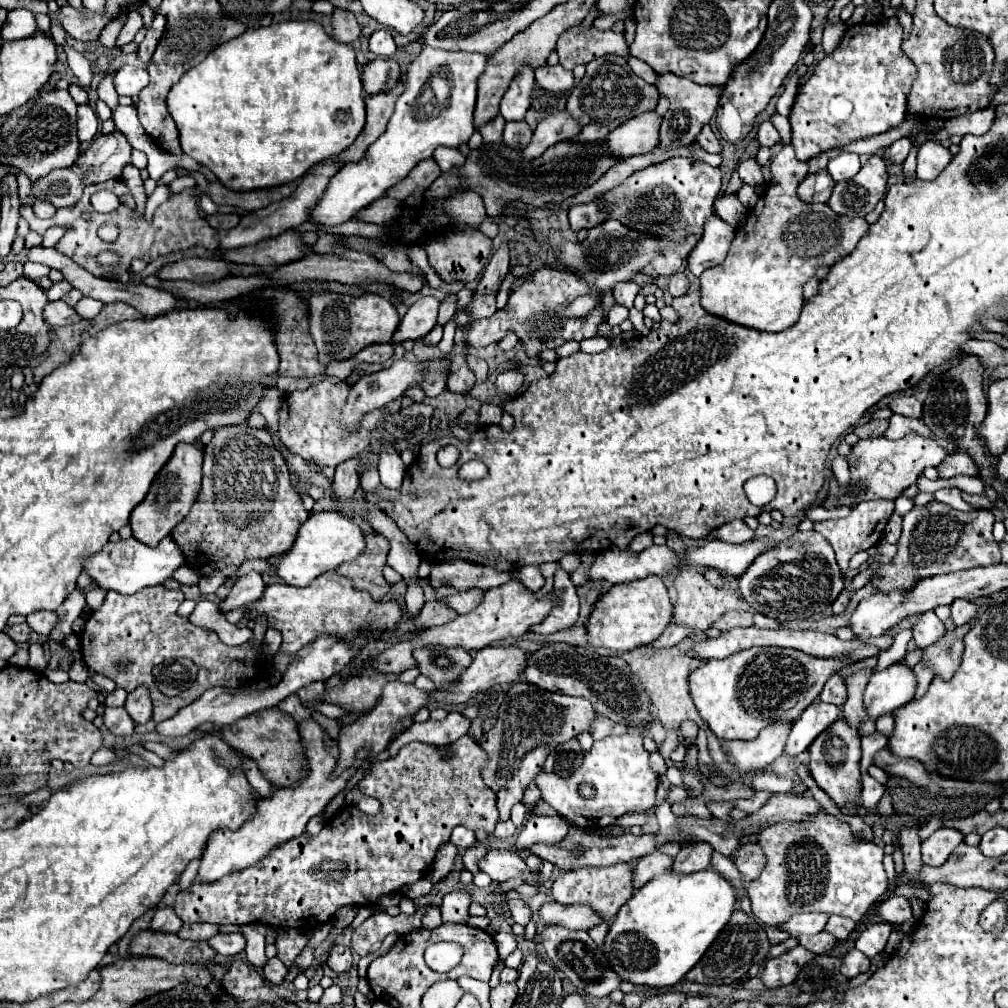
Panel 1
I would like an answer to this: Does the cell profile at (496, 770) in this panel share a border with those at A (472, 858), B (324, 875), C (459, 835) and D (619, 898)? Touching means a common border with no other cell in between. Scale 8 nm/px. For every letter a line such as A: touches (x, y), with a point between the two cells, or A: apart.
A: apart
B: touches (483, 779)
C: apart
D: apart

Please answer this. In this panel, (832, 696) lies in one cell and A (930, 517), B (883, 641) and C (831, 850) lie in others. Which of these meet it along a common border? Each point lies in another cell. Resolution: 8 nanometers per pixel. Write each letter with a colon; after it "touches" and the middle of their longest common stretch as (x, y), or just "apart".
A: apart
B: apart
C: apart

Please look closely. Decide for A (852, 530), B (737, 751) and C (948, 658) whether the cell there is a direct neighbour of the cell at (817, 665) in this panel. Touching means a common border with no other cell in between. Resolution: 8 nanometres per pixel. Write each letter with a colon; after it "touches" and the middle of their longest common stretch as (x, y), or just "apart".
A: apart
B: touches (759, 731)
C: apart

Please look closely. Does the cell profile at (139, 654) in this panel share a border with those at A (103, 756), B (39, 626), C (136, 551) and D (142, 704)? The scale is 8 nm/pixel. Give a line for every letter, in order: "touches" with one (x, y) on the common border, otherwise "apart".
A: apart
B: apart
C: touches (134, 592)
D: touches (149, 696)

